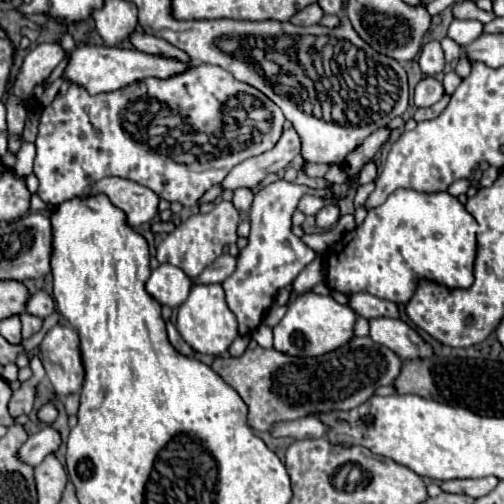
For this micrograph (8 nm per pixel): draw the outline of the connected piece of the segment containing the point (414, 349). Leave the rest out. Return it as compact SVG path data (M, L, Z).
M370 319L370 337L376 343L392 349L404 361L426 359L432 355L432 347L420 337L420 333L400 319Z

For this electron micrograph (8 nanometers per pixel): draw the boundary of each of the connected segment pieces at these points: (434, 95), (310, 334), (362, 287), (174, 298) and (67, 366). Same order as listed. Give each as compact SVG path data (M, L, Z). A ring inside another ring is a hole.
M424 77L414 89L414 103L416 107L430 107L444 95L444 87L434 77Z
M310 291L294 297L282 321L274 327L274 349L292 357L318 357L346 345L354 337L354 323L356 313L350 307L336 303L330 295Z
M396 189L382 205L368 211L362 225L344 233L344 237L328 249L326 285L346 295L370 293L398 305L406 305L410 301L420 279L444 285L448 289L468 289L474 283L476 227L478 223L460 203L460 199L448 191L422 193L416 189Z
M162 263L156 271L152 271L150 279L146 281L146 291L162 305L180 307L192 287L192 279L178 267L170 263Z
M64 323L52 327L40 343L38 357L56 395L66 397L70 393L78 393L82 387L84 367L78 343L78 333Z

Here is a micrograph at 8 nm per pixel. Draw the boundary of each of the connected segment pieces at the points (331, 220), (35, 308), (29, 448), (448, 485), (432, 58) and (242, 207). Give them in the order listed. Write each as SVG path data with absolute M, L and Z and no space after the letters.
M326 205L326 209L320 209L316 213L316 225L320 229L330 229L340 219L340 207L338 205Z
M38 291L30 297L26 311L36 317L48 317L54 311L54 299L46 291Z
M42 427L38 433L30 435L22 449L18 449L18 459L28 465L38 465L48 453L54 453L60 447L60 435L52 427Z
M482 477L482 479L454 479L442 481L442 489L446 493L466 493L470 497L484 497L498 485L496 477Z
M426 43L420 51L420 69L422 73L440 73L444 71L446 61L444 61L444 51L440 47L440 43Z
M236 189L236 191L234 191L232 205L234 205L238 211L248 213L248 211L250 211L250 205L252 205L252 191L250 191L250 189Z

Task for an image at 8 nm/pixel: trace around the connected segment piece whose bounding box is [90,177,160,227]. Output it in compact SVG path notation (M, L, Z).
M104 177L90 189L90 193L108 195L110 201L128 215L128 223L132 227L148 223L158 213L160 197L152 189L138 185L136 181L130 181L130 179Z

